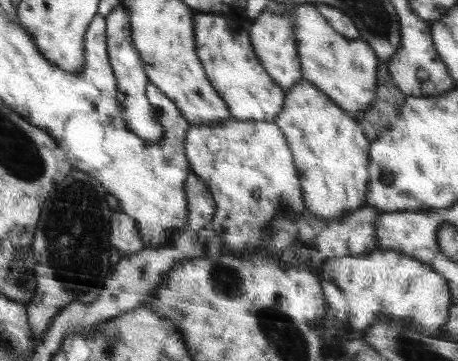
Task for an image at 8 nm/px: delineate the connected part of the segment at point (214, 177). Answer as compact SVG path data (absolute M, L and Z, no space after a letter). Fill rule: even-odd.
M226 119L209 125L193 124L185 135L185 156L192 173L213 194L215 213L208 227L217 233L227 250L243 253L245 249L263 247L273 216L305 214L293 153L274 121Z

